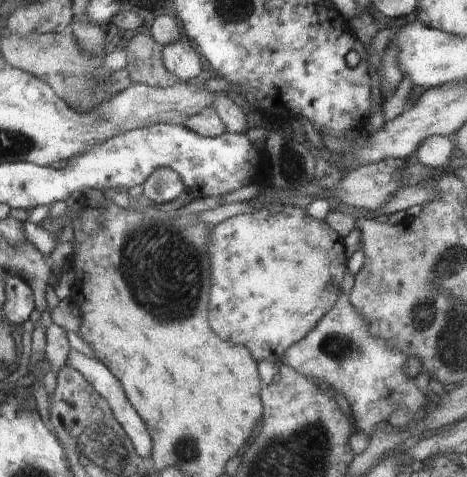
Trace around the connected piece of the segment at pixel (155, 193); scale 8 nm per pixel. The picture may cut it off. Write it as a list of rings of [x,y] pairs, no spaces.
[[[156,168],[142,183],[142,188],[143,198],[162,204],[162,202],[176,200],[187,189],[187,186],[172,168]]]

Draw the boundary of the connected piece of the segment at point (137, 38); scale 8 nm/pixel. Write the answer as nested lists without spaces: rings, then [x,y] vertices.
[[[146,26],[138,30],[123,50],[127,57],[125,69],[132,83],[168,88],[178,82],[164,64],[163,46],[156,42]]]

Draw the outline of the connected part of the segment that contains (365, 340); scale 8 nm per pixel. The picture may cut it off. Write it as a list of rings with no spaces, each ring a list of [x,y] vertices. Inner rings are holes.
[[[341,293],[334,308],[331,308],[321,319],[313,330],[300,342],[294,344],[286,353],[283,363],[294,371],[302,374],[310,380],[328,386],[332,393],[344,394],[352,409],[352,416],[355,419],[356,429],[362,430],[371,440],[372,430],[380,422],[390,419],[396,410],[403,409],[411,415],[418,412],[426,404],[426,396],[416,388],[414,380],[408,380],[404,374],[404,364],[407,362],[406,356],[399,350],[394,350],[388,346],[386,340],[376,338],[370,334],[366,322],[350,304],[349,296]]]

